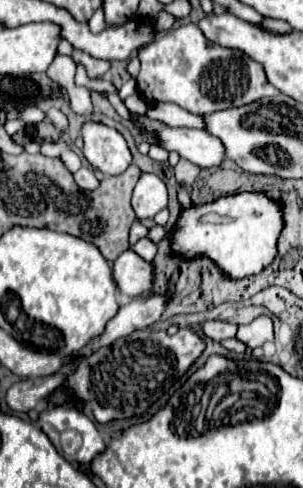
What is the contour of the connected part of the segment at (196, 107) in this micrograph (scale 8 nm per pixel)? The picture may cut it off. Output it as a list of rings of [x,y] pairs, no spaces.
[[[183,24],[155,36],[139,50],[139,60],[141,72],[137,76],[137,86],[145,102],[173,102],[201,116],[205,116],[205,112],[217,112],[279,94],[279,90],[269,84],[259,62],[241,50],[209,42],[195,24]]]

